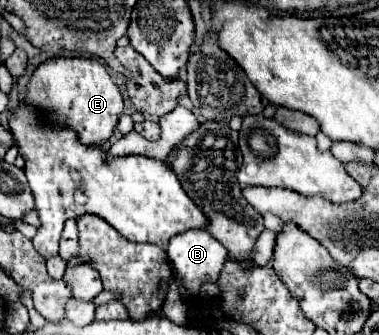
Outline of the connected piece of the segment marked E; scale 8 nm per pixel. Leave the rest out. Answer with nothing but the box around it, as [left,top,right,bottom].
[24,57,124,147]

